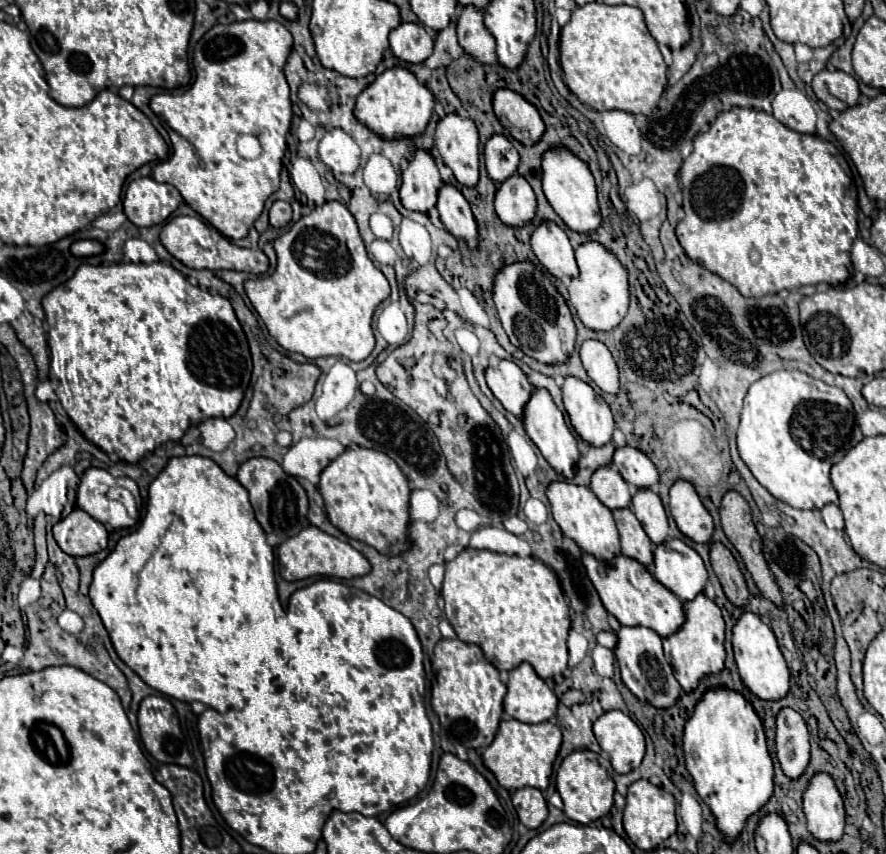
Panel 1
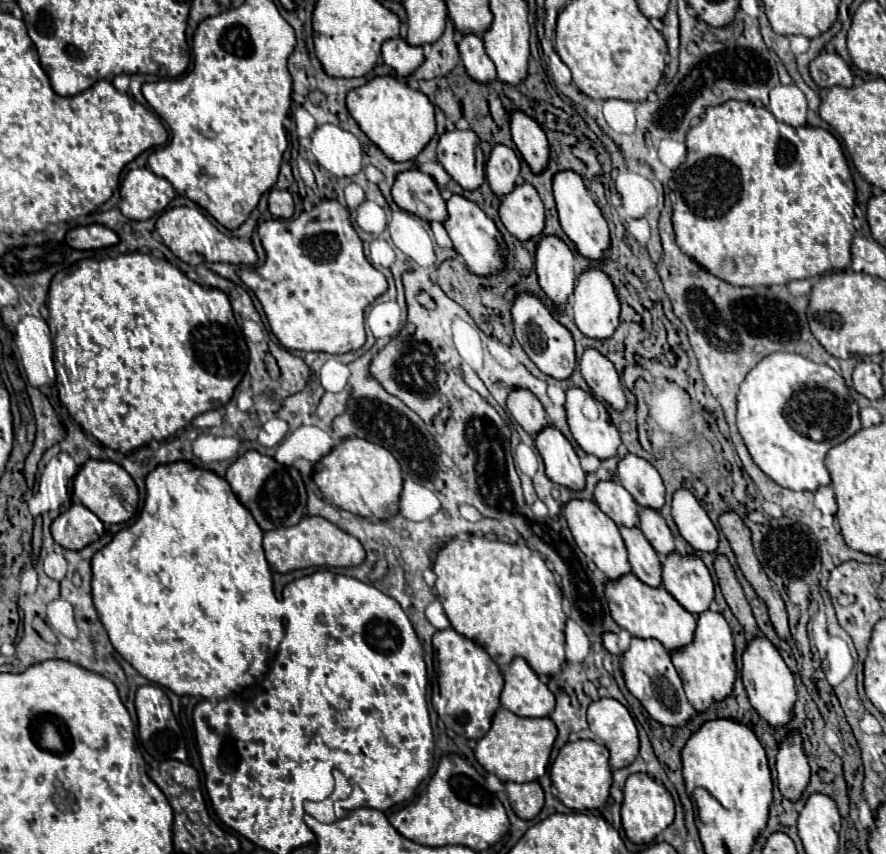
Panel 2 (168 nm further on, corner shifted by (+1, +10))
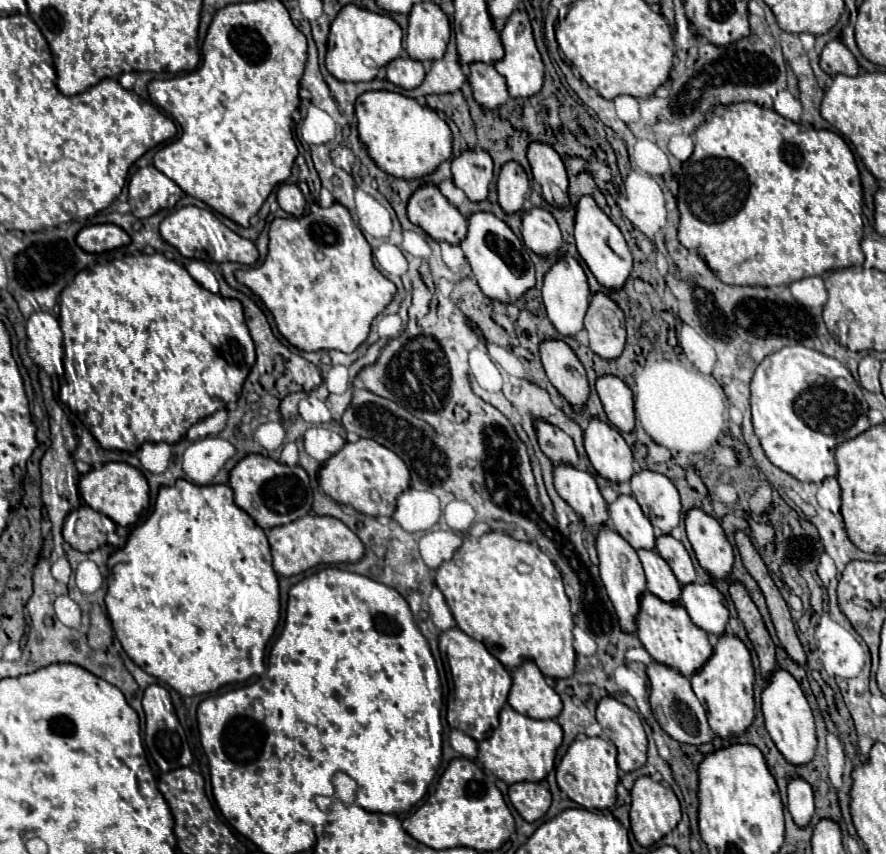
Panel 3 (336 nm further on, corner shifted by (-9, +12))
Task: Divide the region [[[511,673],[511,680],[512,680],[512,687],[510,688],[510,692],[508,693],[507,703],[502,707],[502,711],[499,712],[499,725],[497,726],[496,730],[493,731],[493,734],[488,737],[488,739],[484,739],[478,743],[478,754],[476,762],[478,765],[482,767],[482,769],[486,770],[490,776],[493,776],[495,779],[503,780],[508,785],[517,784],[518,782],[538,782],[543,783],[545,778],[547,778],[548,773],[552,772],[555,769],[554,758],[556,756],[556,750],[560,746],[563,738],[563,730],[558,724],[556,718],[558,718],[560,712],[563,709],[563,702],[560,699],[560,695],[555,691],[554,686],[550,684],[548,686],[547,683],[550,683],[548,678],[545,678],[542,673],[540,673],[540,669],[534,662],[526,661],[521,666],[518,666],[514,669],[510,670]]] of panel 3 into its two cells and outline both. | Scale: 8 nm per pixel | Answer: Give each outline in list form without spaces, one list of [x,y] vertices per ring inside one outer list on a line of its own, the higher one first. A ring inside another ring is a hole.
[[[526,661],[510,670],[512,687],[507,705],[534,720],[555,720],[563,709],[560,695],[534,662]]]
[[[509,705],[499,712],[499,725],[493,734],[478,743],[476,762],[495,779],[508,785],[518,782],[543,783],[548,773],[555,769],[556,750],[563,738],[563,730],[557,720],[534,720],[518,714]]]

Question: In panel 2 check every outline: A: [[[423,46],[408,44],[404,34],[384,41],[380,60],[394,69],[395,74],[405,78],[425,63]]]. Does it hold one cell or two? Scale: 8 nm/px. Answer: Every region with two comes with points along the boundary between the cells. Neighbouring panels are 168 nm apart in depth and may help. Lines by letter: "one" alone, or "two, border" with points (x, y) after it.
A: one

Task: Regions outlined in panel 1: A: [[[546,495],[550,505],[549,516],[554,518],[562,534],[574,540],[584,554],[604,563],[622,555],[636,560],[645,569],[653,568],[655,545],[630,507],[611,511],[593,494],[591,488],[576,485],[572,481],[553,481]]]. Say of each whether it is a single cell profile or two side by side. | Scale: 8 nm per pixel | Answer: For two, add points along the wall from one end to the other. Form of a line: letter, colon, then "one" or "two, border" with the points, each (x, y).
A: two, border (612, 511), (617, 533), (621, 554)

